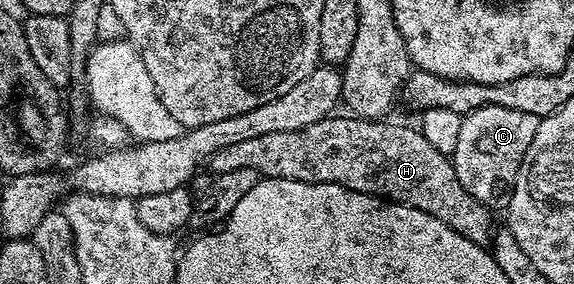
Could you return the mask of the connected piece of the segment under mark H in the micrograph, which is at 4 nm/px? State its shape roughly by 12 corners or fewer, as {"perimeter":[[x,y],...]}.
{"perimeter":[[320,119],[210,157],[214,176],[338,183],[485,245],[490,208],[416,127]]}

